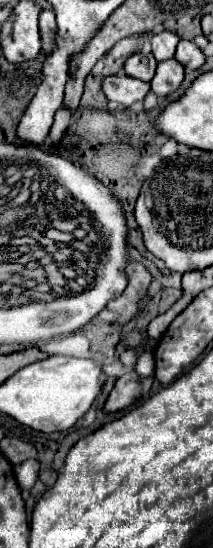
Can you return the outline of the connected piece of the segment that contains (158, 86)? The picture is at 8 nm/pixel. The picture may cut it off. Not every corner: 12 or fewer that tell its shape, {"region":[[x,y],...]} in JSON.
{"region":[[178,60],[158,64],[150,86],[158,98],[178,90],[184,66]]}

